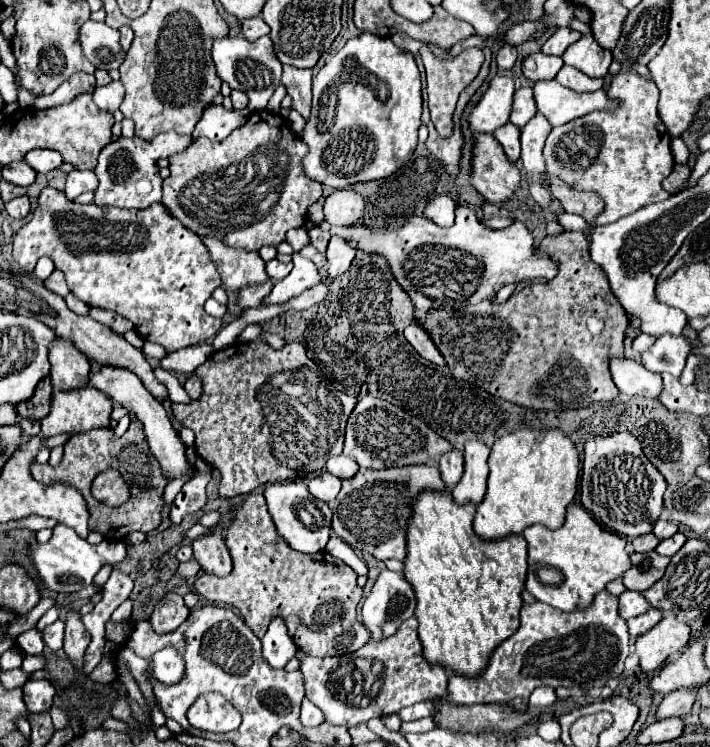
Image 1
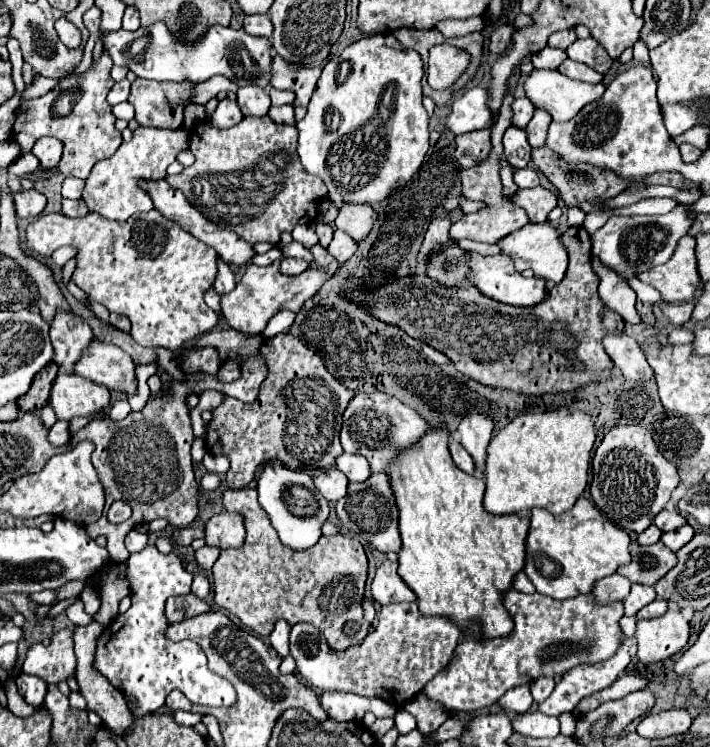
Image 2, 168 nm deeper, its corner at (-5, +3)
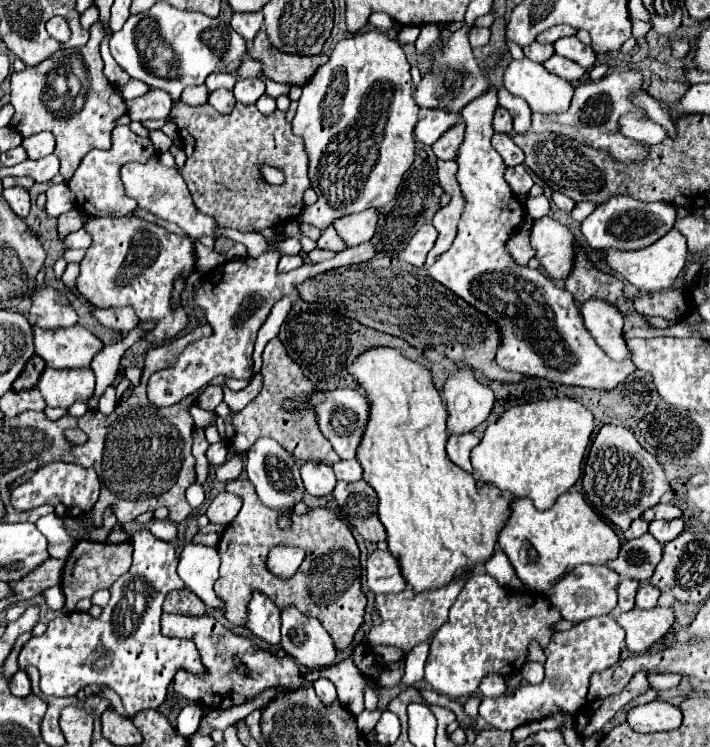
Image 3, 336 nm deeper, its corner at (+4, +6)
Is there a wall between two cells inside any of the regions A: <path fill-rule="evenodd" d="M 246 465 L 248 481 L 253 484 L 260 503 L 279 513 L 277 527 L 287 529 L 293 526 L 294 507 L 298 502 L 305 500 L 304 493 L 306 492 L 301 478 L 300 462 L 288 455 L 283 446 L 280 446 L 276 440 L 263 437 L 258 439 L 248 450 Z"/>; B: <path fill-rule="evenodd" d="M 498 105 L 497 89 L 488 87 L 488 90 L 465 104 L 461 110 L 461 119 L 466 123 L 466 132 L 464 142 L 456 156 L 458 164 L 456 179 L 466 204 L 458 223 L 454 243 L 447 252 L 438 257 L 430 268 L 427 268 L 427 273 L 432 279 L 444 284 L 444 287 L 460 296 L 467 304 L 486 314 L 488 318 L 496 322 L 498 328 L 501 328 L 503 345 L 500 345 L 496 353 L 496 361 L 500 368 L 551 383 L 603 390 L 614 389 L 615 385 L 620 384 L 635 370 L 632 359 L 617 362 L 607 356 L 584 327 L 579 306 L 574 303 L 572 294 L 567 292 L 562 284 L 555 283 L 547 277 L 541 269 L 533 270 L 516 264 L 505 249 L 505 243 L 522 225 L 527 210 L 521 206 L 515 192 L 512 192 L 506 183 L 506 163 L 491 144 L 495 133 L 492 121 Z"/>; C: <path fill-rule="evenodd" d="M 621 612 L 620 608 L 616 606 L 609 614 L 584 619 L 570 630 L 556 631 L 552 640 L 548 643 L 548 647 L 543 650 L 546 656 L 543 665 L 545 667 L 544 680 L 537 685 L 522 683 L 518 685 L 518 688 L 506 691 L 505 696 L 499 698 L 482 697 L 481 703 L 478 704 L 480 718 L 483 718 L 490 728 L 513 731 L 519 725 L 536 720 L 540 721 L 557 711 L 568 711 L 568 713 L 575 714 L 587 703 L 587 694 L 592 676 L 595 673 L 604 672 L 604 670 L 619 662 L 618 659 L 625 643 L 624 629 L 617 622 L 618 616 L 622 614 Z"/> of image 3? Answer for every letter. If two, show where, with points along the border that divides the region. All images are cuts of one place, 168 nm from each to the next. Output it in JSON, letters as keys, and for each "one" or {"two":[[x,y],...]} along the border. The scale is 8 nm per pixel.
{"A":"one","B":"one","C":"one"}

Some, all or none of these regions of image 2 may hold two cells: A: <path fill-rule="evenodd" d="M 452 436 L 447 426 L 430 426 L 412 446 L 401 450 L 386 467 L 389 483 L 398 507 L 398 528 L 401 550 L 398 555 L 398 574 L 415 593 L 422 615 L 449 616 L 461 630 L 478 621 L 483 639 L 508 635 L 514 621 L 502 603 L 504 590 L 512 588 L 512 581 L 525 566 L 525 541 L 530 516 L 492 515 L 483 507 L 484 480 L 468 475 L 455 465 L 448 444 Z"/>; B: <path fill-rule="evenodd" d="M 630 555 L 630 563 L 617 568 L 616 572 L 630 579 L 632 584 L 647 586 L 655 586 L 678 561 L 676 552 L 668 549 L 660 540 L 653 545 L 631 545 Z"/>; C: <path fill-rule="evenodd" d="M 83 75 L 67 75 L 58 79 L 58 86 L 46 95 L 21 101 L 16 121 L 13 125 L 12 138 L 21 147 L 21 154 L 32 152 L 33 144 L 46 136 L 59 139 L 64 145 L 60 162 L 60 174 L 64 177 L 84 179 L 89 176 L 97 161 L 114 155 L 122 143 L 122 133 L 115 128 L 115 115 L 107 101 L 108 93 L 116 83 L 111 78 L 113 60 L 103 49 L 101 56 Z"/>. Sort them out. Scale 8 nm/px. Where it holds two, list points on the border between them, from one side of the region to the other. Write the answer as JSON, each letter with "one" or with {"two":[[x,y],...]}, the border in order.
{"A":"one","B":"one","C":"one"}

